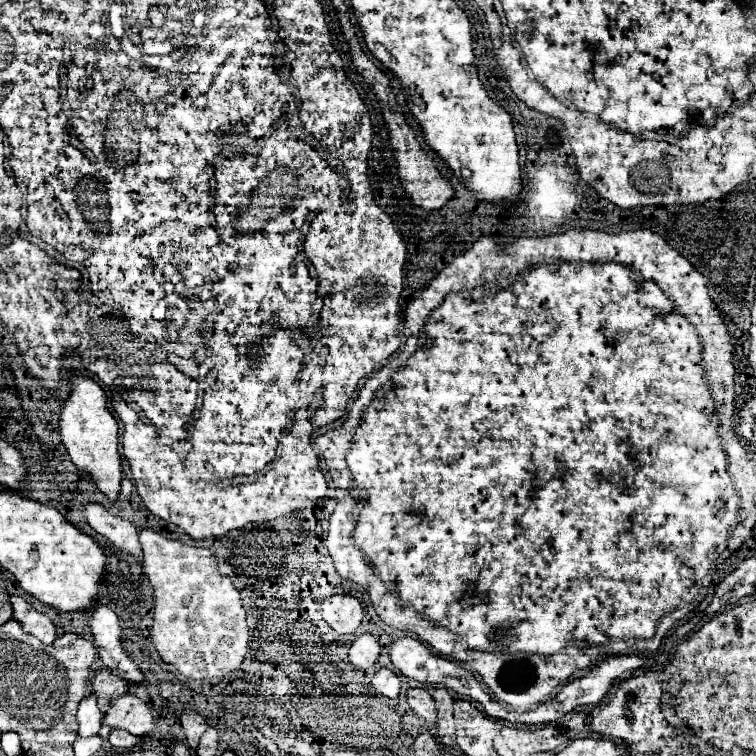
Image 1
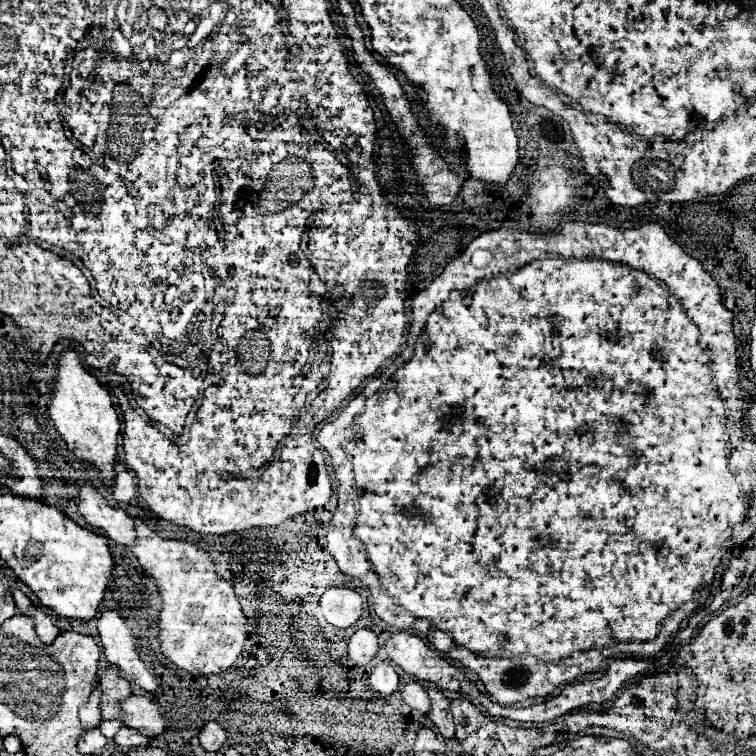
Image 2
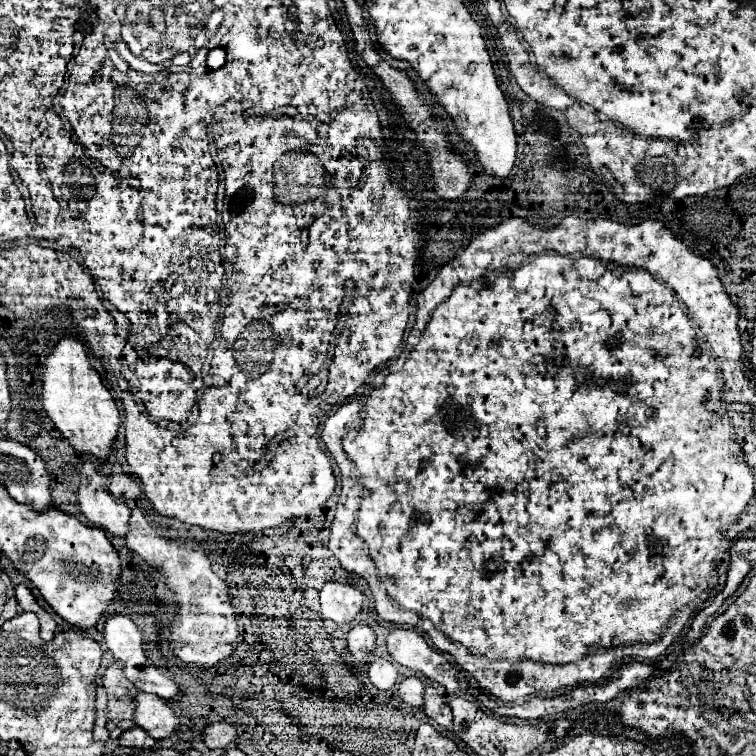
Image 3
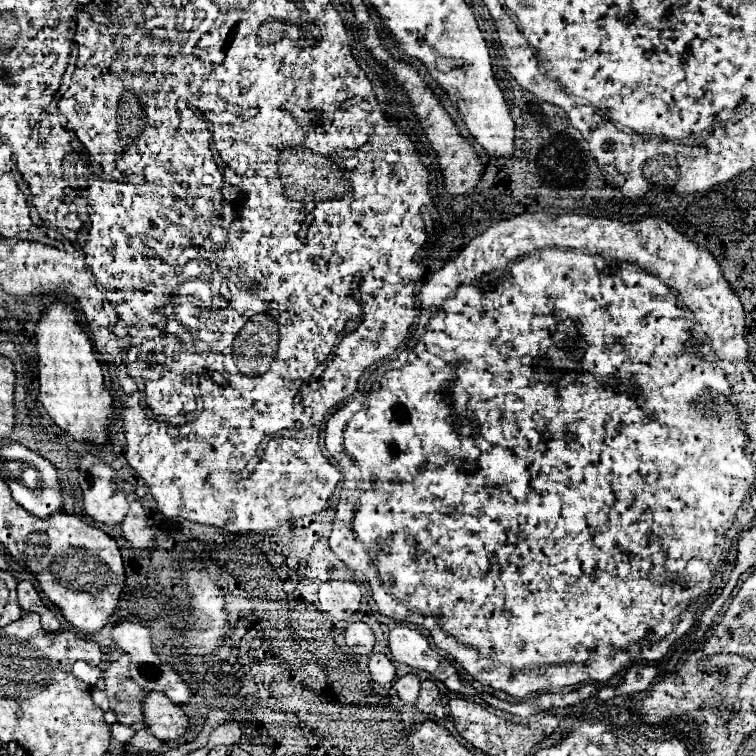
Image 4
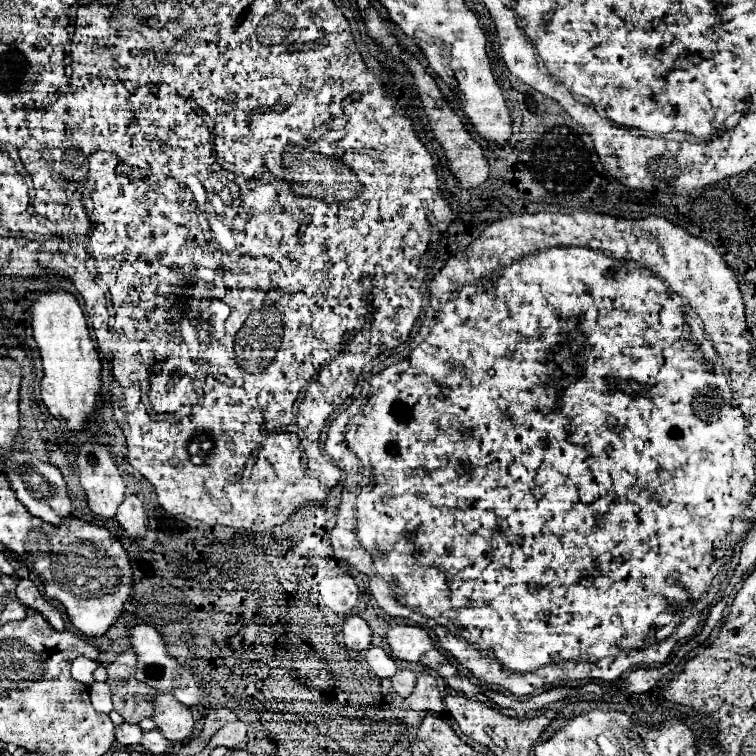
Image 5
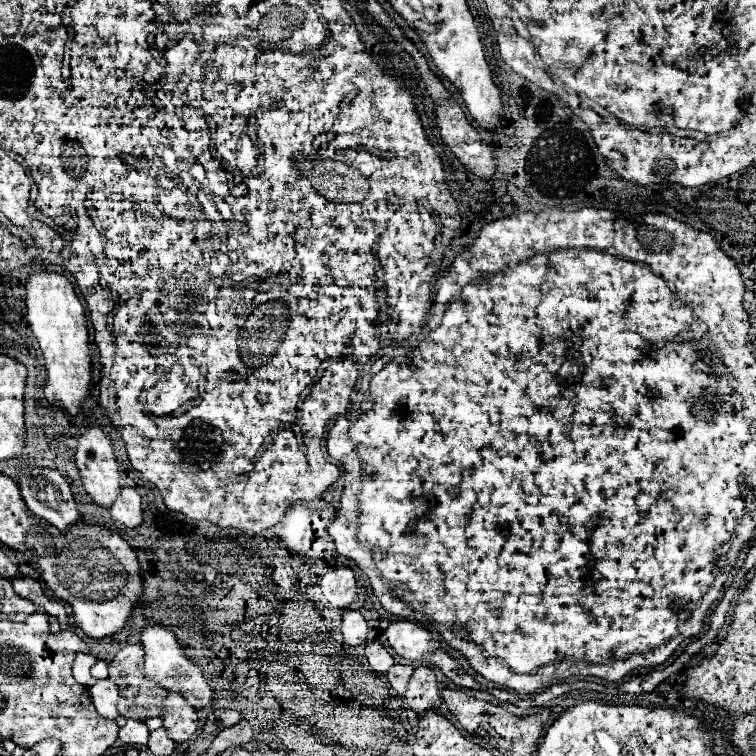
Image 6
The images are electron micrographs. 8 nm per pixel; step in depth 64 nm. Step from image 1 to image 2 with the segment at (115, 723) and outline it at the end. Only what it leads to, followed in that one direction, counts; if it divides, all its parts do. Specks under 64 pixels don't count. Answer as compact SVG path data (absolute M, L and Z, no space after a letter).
M134 694L122 702L122 722L144 736L158 736L168 730L168 720L158 710L158 704L150 694Z

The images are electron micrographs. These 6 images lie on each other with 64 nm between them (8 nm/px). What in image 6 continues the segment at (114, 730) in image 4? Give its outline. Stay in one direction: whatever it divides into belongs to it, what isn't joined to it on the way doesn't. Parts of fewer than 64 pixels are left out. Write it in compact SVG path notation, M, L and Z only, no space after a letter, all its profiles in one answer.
M126 718L126 724L119 729L118 738L124 744L146 746L150 730L143 721L130 720Z

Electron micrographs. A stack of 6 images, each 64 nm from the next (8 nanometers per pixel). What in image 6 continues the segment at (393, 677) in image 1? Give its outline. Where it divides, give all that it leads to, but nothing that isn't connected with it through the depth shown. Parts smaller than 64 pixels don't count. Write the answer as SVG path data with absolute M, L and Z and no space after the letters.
M378 640L366 642L364 654L368 656L368 662L372 664L372 670L375 672L384 672L385 674L395 664L394 657L382 644L378 644Z

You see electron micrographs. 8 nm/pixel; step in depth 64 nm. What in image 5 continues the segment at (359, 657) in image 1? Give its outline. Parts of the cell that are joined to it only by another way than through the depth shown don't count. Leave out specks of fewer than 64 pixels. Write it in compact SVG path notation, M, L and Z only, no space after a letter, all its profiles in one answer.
M348 614L344 618L344 626L342 626L342 632L344 632L344 644L352 650L364 650L370 646L370 628L366 624L364 618L356 616L356 614Z

